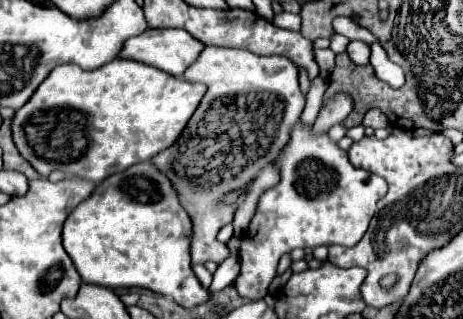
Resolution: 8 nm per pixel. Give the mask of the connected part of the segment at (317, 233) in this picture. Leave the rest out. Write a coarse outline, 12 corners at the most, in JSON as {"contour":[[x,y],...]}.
{"contour":[[300,123],[240,247],[264,299],[296,247],[354,247],[386,181]]}

